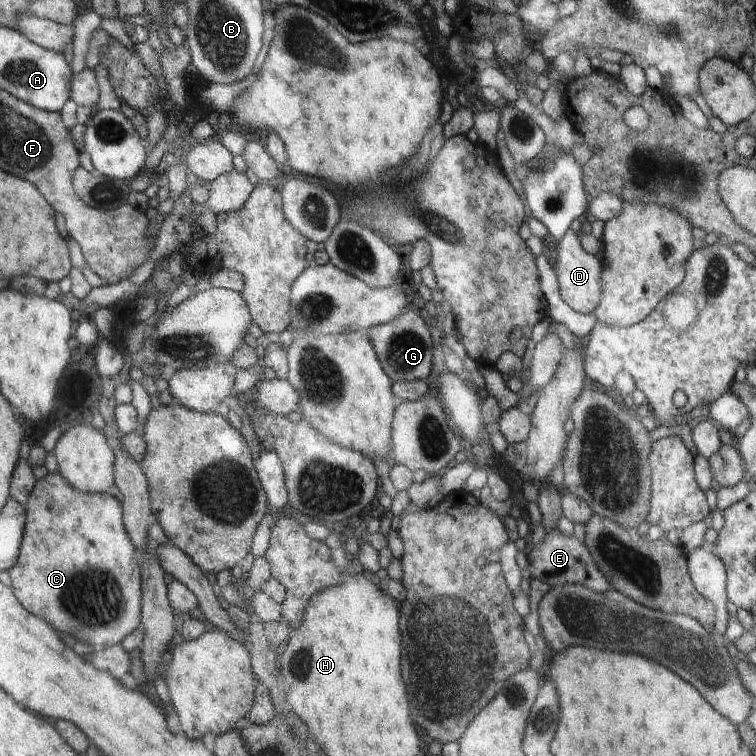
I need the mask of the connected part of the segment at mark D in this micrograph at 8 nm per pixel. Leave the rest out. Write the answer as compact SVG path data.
M568 229L562 240L556 246L556 251L553 253L555 260L555 270L558 275L558 284L562 300L566 302L576 312L582 314L590 314L595 312L601 302L601 272L603 267L602 262L593 254L588 254L581 245L578 234L572 229Z

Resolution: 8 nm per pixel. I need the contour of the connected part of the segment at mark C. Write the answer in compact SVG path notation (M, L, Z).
M48 473L44 478L38 481L38 486L32 493L30 502L27 507L27 529L25 541L21 548L20 564L12 570L12 578L14 578L14 588L18 590L18 598L22 598L22 604L28 610L34 610L34 614L38 614L40 618L46 618L50 624L58 626L58 630L74 634L76 638L80 638L82 632L94 632L98 634L98 638L90 638L92 644L100 648L102 647L123 644L125 638L134 634L143 624L143 559L137 546L133 543L133 538L125 525L125 506L118 498L106 494L93 495L78 490L71 482L61 473Z

